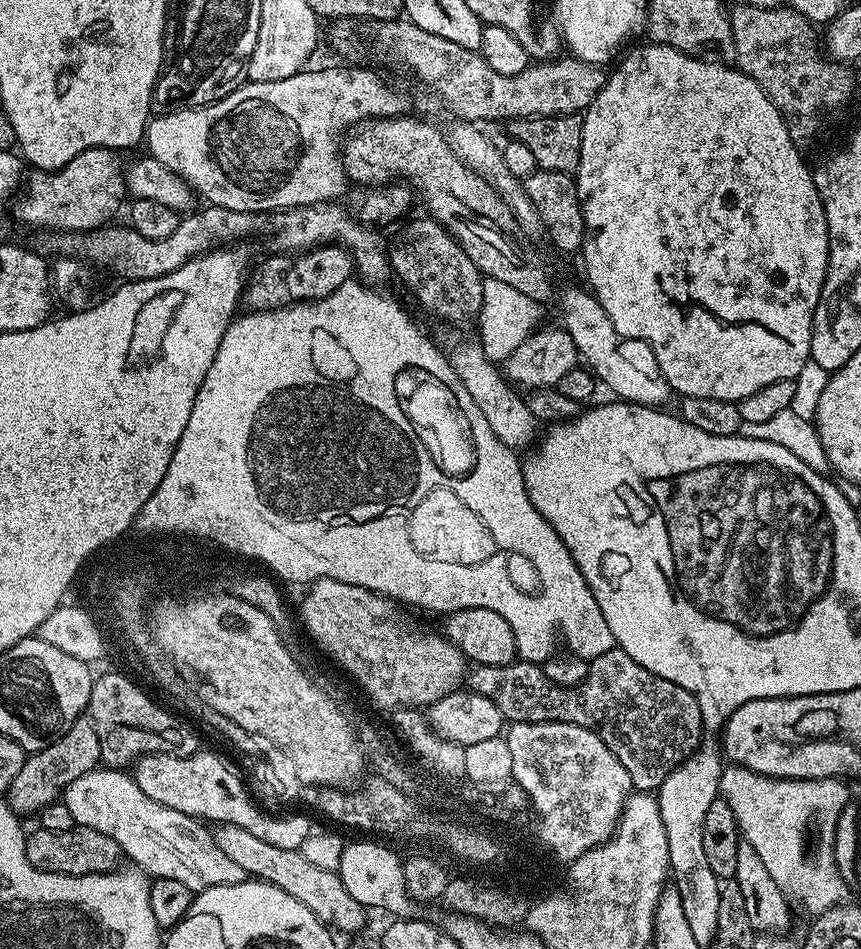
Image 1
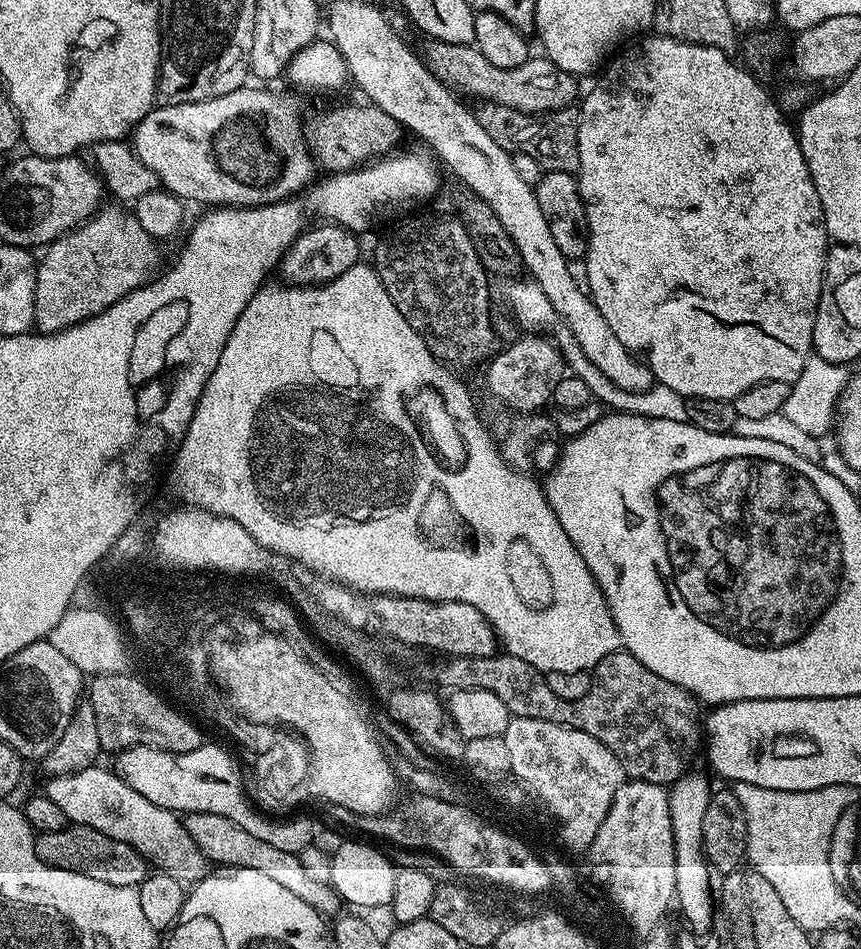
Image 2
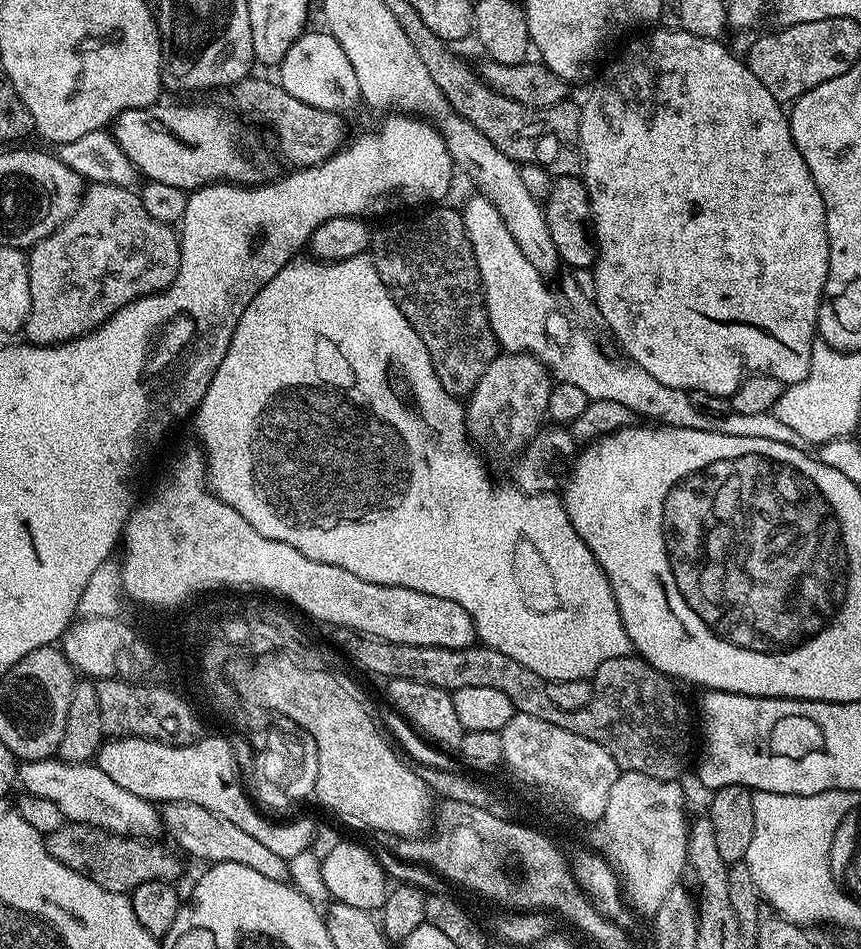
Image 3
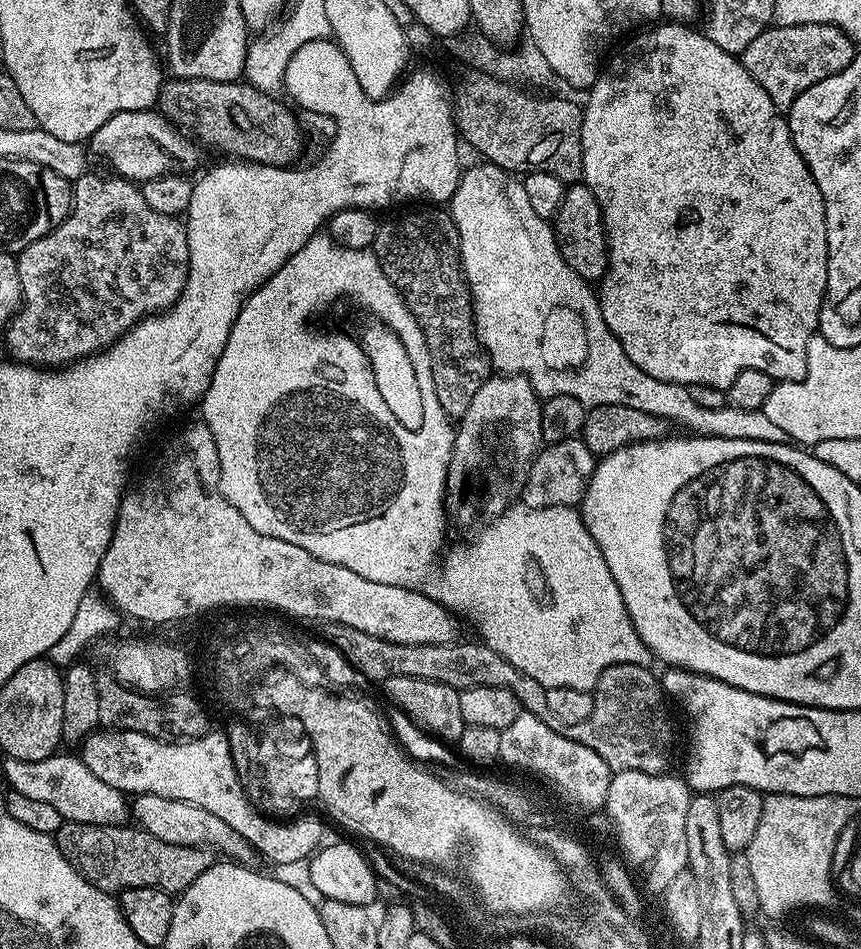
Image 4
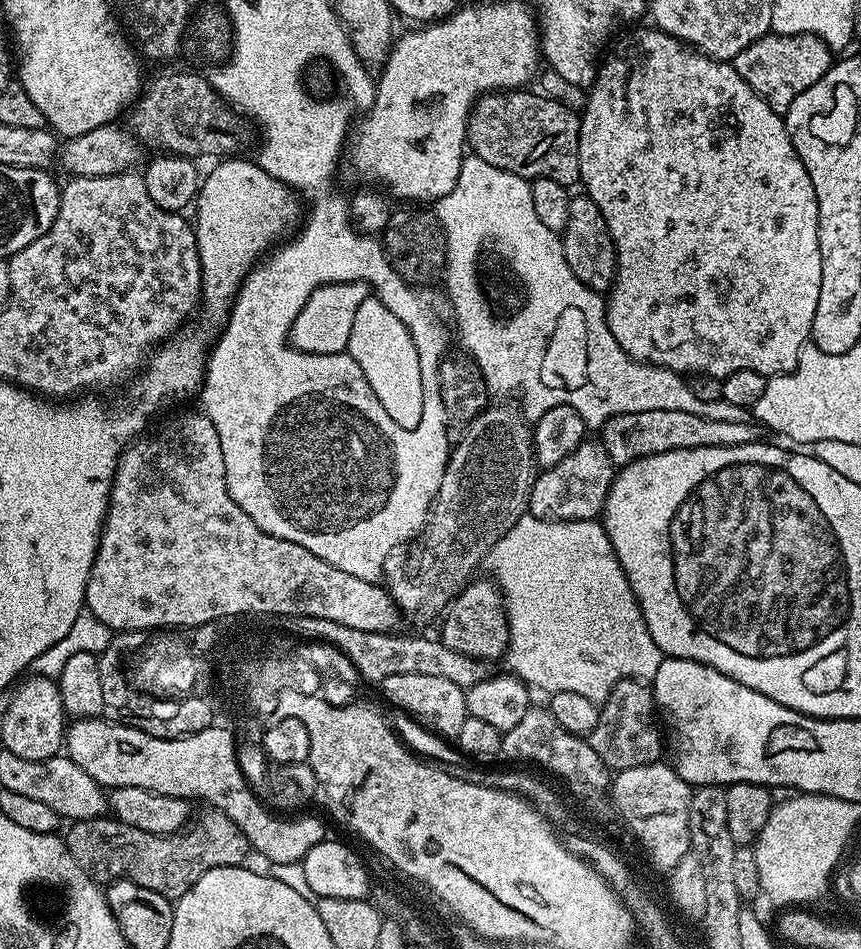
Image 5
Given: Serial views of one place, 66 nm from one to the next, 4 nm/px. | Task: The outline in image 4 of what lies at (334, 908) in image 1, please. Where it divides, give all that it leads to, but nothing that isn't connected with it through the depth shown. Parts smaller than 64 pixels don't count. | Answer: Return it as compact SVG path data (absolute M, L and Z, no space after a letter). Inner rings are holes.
M142 794L135 797L130 804L130 816L143 832L154 838L162 838L162 842L170 842L174 846L194 846L210 848L213 853L222 855L232 862L248 862L254 856L254 850L238 830L226 826L222 818L210 814L210 810L202 810L202 806L194 806L194 802L186 802L178 798L162 798L158 794Z

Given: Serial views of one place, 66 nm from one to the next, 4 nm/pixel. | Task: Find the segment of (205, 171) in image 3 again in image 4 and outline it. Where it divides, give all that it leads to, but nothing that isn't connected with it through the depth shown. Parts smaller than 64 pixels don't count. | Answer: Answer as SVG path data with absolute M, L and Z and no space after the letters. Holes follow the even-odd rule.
M156 110L119 112L106 118L106 122L102 122L102 126L98 126L98 130L90 136L91 155L101 156L115 175L133 182L176 174L188 170L184 168L194 167L195 147L197 145L181 129L165 120Z

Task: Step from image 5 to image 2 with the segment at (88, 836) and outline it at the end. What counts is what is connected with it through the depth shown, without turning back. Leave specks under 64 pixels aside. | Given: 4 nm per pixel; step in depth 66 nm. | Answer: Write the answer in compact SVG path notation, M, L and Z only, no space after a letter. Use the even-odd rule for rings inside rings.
M69 823L68 827L62 830L39 833L36 837L36 853L42 862L46 862L46 866L54 866L58 870L74 870L74 874L86 874L86 878L94 878L97 882L110 882L110 886L135 888L150 875L149 861L145 860L141 852L134 850L134 846L118 842L118 838L110 838L85 824Z

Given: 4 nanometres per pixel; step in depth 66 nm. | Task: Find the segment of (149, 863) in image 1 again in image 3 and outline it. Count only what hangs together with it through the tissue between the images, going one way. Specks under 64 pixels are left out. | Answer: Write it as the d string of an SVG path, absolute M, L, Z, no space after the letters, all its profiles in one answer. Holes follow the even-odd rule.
M59 758L26 760L18 768L18 784L30 794L50 798L62 810L65 821L73 824L89 824L119 836L156 838L161 835L160 814L153 801L130 794L118 782L110 782L106 774L92 762L73 762Z

